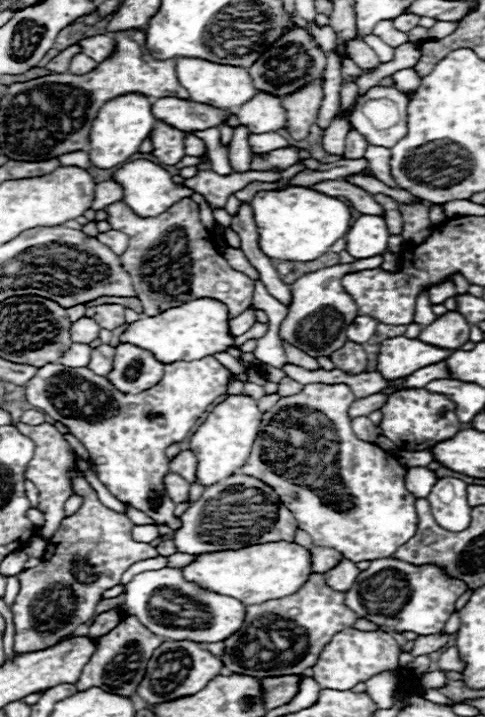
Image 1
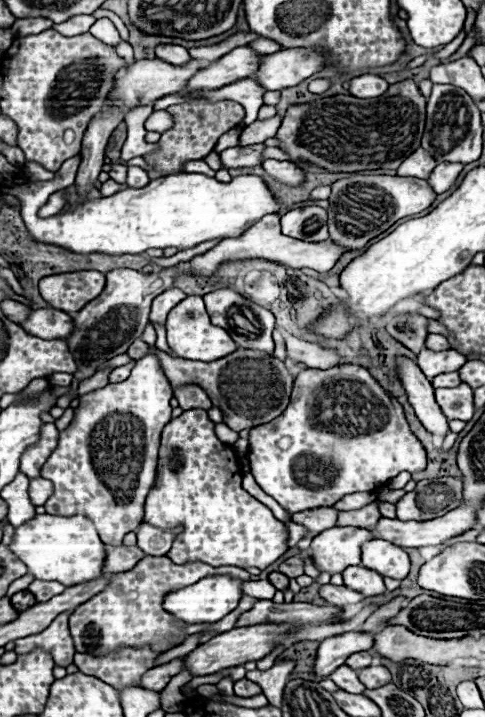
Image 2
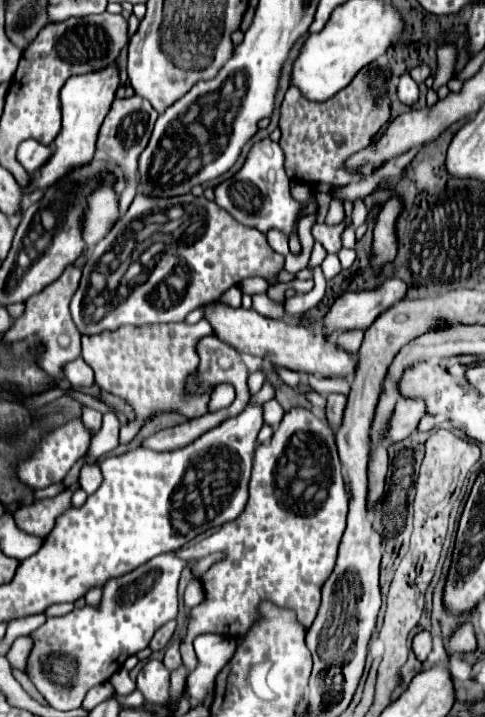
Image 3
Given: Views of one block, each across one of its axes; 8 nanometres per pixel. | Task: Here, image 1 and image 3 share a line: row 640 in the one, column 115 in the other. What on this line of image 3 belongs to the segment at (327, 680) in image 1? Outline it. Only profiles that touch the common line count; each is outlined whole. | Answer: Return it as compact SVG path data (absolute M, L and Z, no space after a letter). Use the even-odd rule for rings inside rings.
M202 319L194 325L180 322L146 324L144 328L124 326L116 332L82 336L82 358L94 370L94 378L100 390L126 400L136 412L136 418L120 428L120 444L128 444L144 426L144 422L158 410L176 412L190 420L208 412L208 402L214 388L208 388L208 392L188 394L186 380L198 368L198 356L194 348L196 338L213 333L208 321Z

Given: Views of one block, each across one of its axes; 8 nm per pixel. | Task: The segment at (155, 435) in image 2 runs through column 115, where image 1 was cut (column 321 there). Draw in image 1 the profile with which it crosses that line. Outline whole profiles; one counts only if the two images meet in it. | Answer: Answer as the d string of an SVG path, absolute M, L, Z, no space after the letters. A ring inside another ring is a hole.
M306 384L300 394L280 398L272 410L264 412L260 436L256 436L252 454L238 472L268 484L292 512L298 526L312 536L314 546L336 548L352 562L372 562L392 556L398 546L416 534L418 514L416 496L404 486L406 468L390 452L356 438L352 432L348 408L354 400L344 384Z

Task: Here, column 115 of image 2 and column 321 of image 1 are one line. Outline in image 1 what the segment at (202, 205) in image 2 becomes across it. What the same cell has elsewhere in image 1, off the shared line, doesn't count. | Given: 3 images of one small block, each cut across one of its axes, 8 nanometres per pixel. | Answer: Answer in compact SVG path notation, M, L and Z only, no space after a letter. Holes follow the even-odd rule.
M286 188L258 192L252 198L254 222L258 226L258 246L268 258L308 262L328 252L328 248L340 240L350 228L350 210L344 202L332 196L324 196L310 188Z

